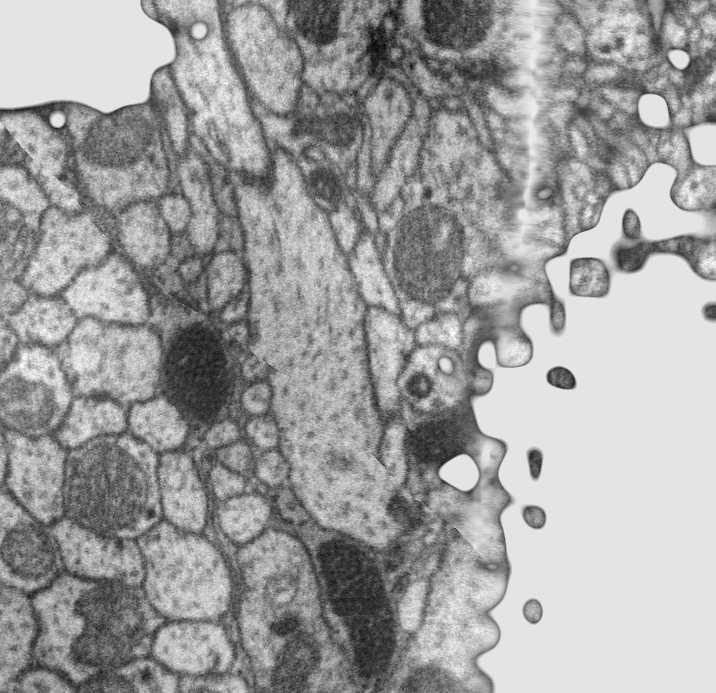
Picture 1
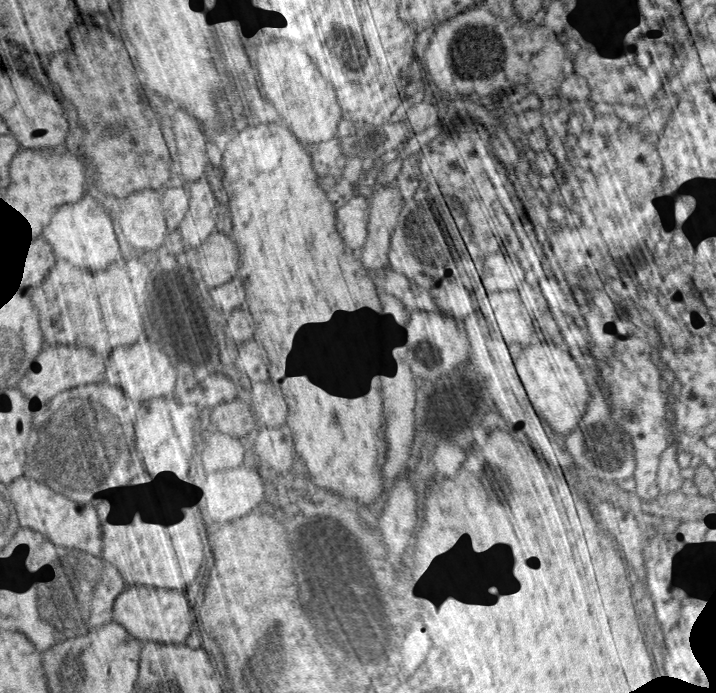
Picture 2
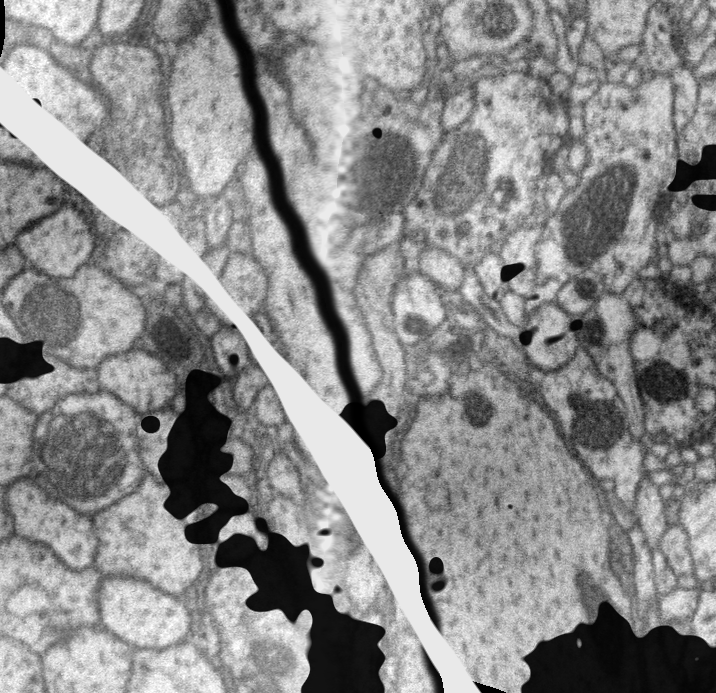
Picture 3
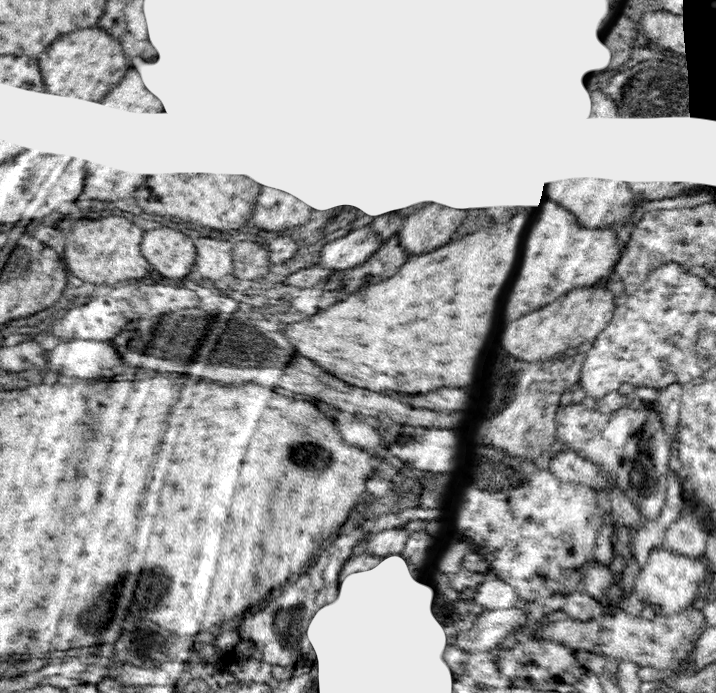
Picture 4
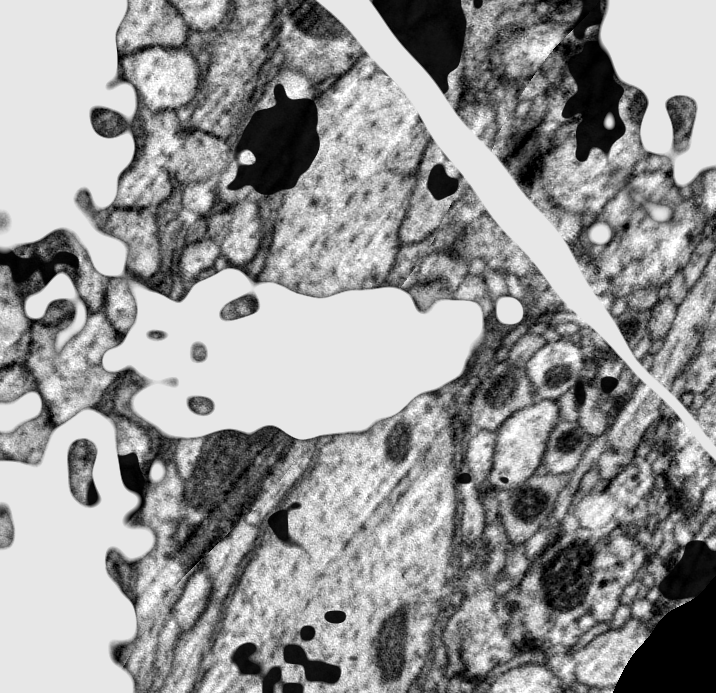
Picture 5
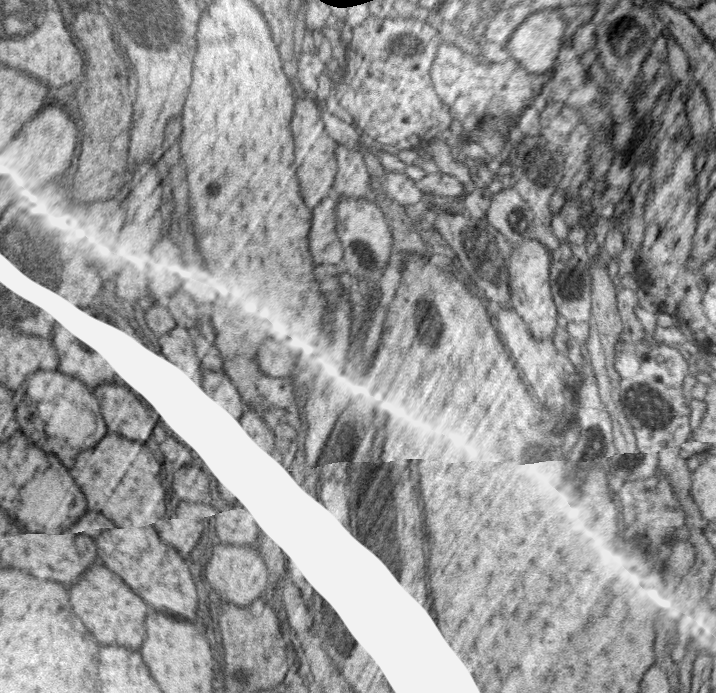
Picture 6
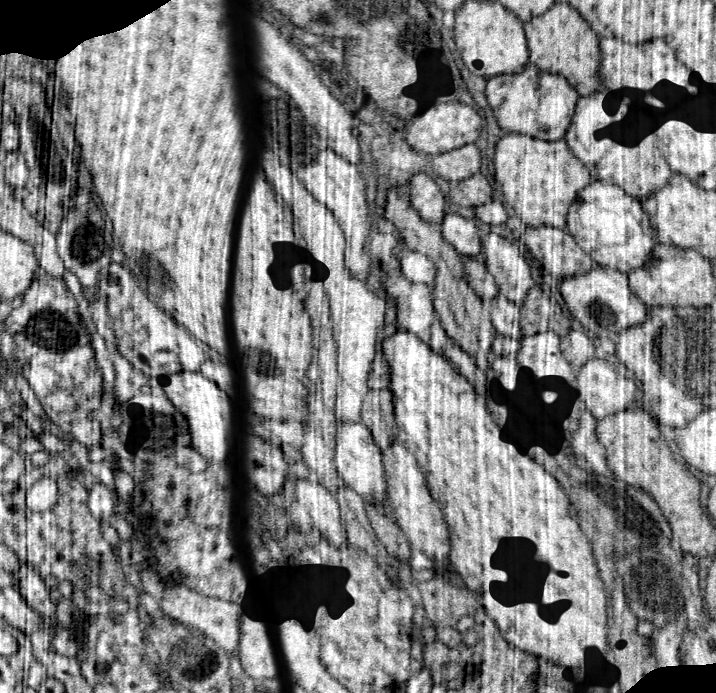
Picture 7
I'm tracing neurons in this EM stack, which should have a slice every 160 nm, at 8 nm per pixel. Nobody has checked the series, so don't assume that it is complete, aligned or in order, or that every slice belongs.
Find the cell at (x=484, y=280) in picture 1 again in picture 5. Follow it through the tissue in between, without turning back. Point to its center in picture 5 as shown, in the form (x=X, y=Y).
(x=555, y=368)

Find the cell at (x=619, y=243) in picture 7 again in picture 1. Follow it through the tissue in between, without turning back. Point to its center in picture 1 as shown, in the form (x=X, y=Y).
(x=113, y=485)

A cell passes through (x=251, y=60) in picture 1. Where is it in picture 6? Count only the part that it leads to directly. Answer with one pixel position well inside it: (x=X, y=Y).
(x=315, y=152)

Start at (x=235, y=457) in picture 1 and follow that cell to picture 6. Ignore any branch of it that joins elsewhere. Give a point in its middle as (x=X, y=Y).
(x=189, y=484)

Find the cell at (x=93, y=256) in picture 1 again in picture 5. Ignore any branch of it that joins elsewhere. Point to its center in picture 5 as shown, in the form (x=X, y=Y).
(x=138, y=18)

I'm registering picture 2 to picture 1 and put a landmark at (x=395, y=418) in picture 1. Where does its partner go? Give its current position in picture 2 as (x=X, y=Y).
(x=408, y=405)

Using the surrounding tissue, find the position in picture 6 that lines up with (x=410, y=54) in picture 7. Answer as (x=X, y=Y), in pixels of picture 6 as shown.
(x=244, y=672)

